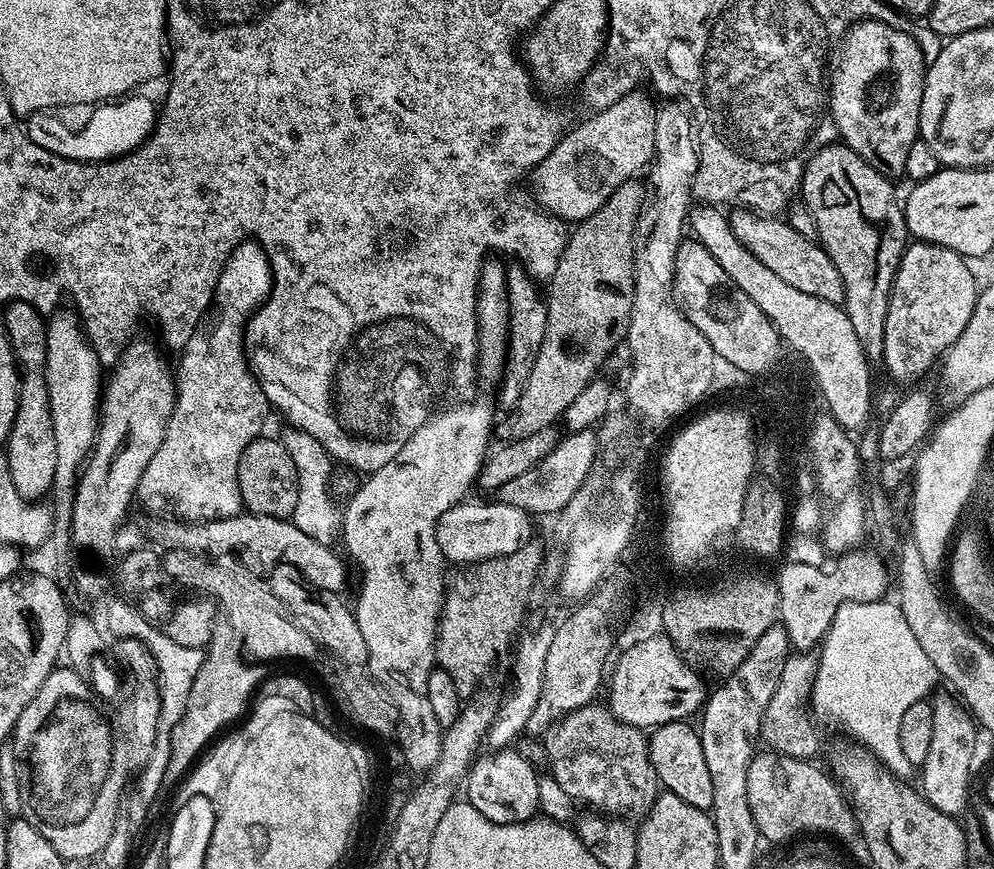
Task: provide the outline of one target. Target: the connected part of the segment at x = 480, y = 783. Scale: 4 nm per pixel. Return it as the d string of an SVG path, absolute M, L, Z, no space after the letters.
M496 750L488 755L492 756L481 759L466 777L467 803L495 824L525 824L537 815L540 807L537 769L515 750Z

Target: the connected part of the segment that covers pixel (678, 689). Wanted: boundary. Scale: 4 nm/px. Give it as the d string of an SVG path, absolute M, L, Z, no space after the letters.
M665 635L644 640L622 652L610 678L608 709L618 721L641 730L659 728L672 721L689 719L707 700L707 687L701 676Z

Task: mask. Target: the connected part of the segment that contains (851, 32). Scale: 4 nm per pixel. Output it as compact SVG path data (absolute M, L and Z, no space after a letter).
M861 20L853 24L843 37L844 49L836 64L836 73L830 76L828 110L836 124L839 139L857 152L870 166L883 176L904 176L904 163L910 146L920 134L920 107L926 61L911 31L895 28L877 20Z

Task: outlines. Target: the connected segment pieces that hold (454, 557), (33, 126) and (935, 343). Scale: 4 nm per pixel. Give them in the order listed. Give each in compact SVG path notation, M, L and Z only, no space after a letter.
M499 502L492 504L455 504L436 524L438 546L445 561L452 566L476 564L479 560L489 560L495 556L514 554L521 546L529 543L533 517L516 506Z
M130 94L115 101L107 101L97 105L82 130L78 133L70 130L51 111L34 112L27 117L25 132L32 142L58 154L67 160L80 163L100 163L103 160L116 159L136 149L152 132L156 124L158 108L146 96Z
M912 242L905 247L885 318L882 363L890 379L900 384L918 379L966 330L978 295L976 276L968 264L965 257L937 244Z

